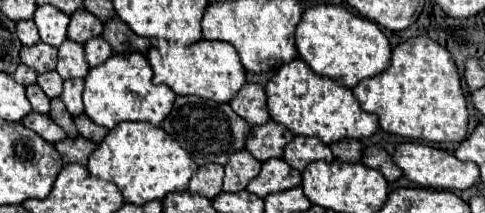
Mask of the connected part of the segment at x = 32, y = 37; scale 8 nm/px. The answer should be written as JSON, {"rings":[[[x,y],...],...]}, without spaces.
{"rings":[[[31,19],[17,23],[17,37],[19,37],[19,41],[21,41],[23,45],[27,45],[27,47],[31,47],[31,45],[35,45],[35,43],[41,41],[41,39],[39,39],[39,33],[35,31],[35,23],[33,23]]]}

